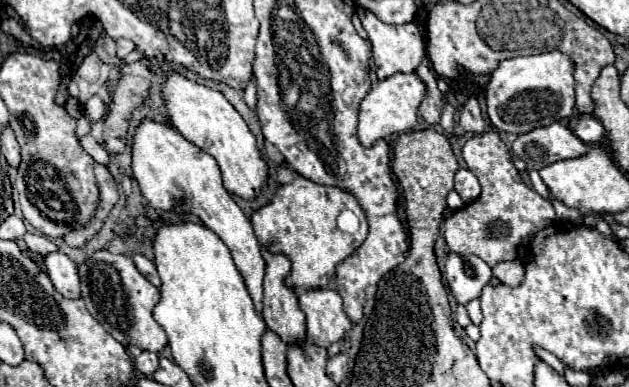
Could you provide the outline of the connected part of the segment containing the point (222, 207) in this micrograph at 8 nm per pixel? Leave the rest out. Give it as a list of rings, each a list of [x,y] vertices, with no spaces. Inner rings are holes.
[[[142,119],[132,141],[132,171],[144,199],[156,211],[180,209],[184,213],[194,213],[226,243],[238,271],[246,281],[256,309],[262,311],[264,259],[260,255],[260,243],[256,241],[248,217],[236,205],[232,195],[224,189],[216,159],[190,143],[186,137],[182,137],[172,125],[164,125],[156,119]],[[178,199],[182,199],[184,203],[176,205]]]

